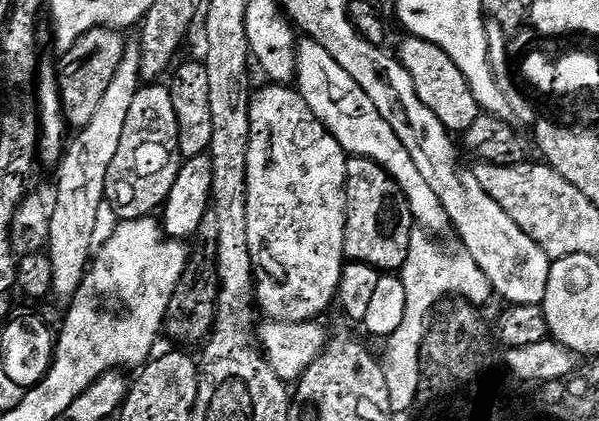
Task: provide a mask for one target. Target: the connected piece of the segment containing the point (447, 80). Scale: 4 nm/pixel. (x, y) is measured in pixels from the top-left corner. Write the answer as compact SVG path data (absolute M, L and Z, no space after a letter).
M403 36L402 46L396 49L396 56L401 61L408 75L412 75L412 83L416 83L416 95L420 95L420 103L444 123L451 134L464 135L476 123L480 115L476 95L472 95L472 87L468 87L468 79L460 75L460 67L452 63L452 59L440 47L428 43L419 37Z

